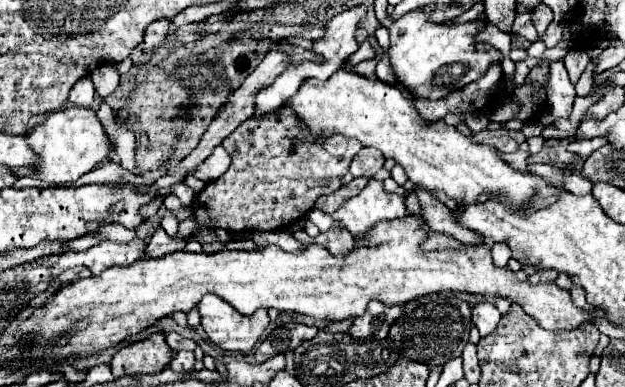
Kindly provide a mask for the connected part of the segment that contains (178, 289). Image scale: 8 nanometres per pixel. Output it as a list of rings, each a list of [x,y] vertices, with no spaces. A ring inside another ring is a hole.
[[[415,215],[397,219],[397,221],[381,221],[373,225],[369,231],[369,237],[361,237],[361,241],[355,241],[355,247],[347,255],[333,255],[323,245],[307,245],[299,253],[287,253],[279,249],[277,245],[265,245],[257,247],[253,251],[221,251],[221,253],[171,253],[159,259],[141,259],[129,267],[111,267],[105,269],[97,277],[79,279],[77,283],[63,285],[49,301],[47,305],[33,311],[33,315],[19,325],[19,337],[21,339],[33,339],[35,349],[41,351],[47,359],[45,363],[51,365],[55,361],[63,361],[69,355],[77,353],[83,359],[89,357],[89,353],[99,353],[107,347],[113,347],[121,343],[129,335],[141,333],[145,327],[153,325],[161,317],[169,317],[175,311],[187,313],[193,309],[203,295],[215,293],[223,301],[227,301],[231,307],[235,307],[241,315],[253,315],[257,309],[275,307],[277,311],[287,313],[303,313],[315,319],[323,321],[343,321],[343,319],[355,319],[361,313],[365,313],[365,307],[371,299],[377,299],[385,305],[403,305],[415,297],[427,295],[427,293],[439,293],[439,291],[463,291],[463,293],[477,293],[483,297],[505,297],[511,303],[519,303],[527,315],[531,315],[543,329],[575,329],[581,323],[591,321],[593,315],[603,315],[597,309],[585,311],[577,309],[571,301],[569,291],[559,289],[555,283],[537,283],[531,285],[527,281],[515,279],[515,273],[509,267],[497,267],[493,265],[489,245],[465,245],[465,249],[443,249],[443,251],[425,251],[421,249],[421,241],[425,241],[429,233],[429,227],[423,219],[417,219]],[[69,333],[71,341],[65,347],[51,345],[51,339]]]

